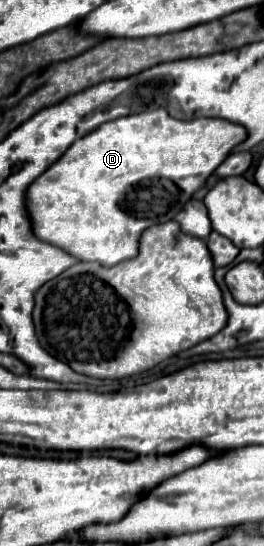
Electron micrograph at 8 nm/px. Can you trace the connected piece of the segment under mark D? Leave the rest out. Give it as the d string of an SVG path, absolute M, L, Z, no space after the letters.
M164 108L106 122L76 140L58 162L28 186L26 212L32 222L32 232L42 242L60 246L82 262L114 266L130 260L138 254L140 234L154 224L170 222L244 138L246 130L240 124L220 118L176 120Z

